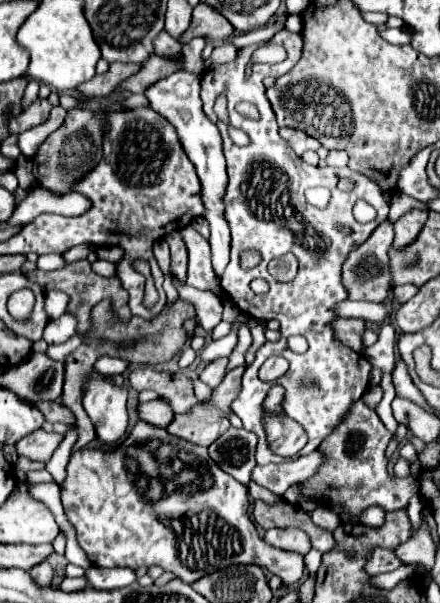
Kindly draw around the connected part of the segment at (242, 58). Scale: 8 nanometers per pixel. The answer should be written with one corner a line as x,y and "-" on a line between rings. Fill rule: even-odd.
282,29
282,31
278,31
268,43
278,43
278,45
282,45
282,47
286,47
286,53
288,53
288,57
282,61
282,63
252,63
250,61
250,57
252,57
252,53
258,49
258,45
250,45
250,47
244,47
244,49
238,49
238,55
236,55
236,59
234,61
230,61
230,63
224,63
224,65
218,65
216,69
210,69
210,71
206,71
204,75
202,75
202,79
200,79
200,85
202,85
202,93
200,93
200,97
202,97
202,103
204,103
204,113
208,115
208,119
210,121
214,121
216,125
218,125
218,129
220,129
220,135
222,135
222,139
224,139
224,155
226,155
226,171
228,171
228,187
226,187
226,197
224,197
224,201
226,201
226,221
228,221
228,225
230,225
230,231
232,231
232,255
230,255
230,263
228,263
228,267
226,267
226,273
224,273
224,279
222,279
222,289
232,297
232,301
238,309
243,313
250,315
256,319
262,319
264,321
270,321
272,319
276,319
280,321
280,333
282,333
282,339
278,341
278,343
266,343
258,353
256,353
256,359
254,359
254,363
252,365
248,365
246,367
246,371
244,371
244,377
242,377
242,391
240,391
240,395
234,399
234,403
232,403
232,413
236,413
240,419
242,419
242,423
244,423
244,429
248,429
248,431
254,431
256,435
258,435
258,447
256,447
256,461
258,461
258,465
268,465
268,463
282,463
284,459
282,457
278,457
276,453
270,453
270,445
266,440
266,434
264,427
262,425
262,417
264,415
264,407
263,401
268,393
268,387
270,385
274,385
274,383
278,383
278,385
282,385
284,389
286,389
286,393
284,393
284,401
282,401
282,411
288,415
288,417
292,417
294,421
298,421
304,429
306,429
306,435
308,435
308,443
306,443
306,447
300,451
300,455
308,455
308,453
312,453
318,445
320,445
320,441
338,425
338,421
348,413
348,409
350,409
350,405
354,403
354,401
358,401
360,397
362,397
362,393
364,393
364,389
366,389
366,385
368,385
368,375
370,375
370,369
372,369
372,365
370,365
370,361
368,359
364,359
364,355
360,355
360,353
356,353
356,351
352,351
350,347
344,347
344,345
340,345
334,337
332,337
332,329
328,327
328,323
334,319
334,313
332,313
332,307
338,303
338,301
342,301
342,299
346,299
346,289
342,287
342,283
340,283
340,267
342,267
342,263
344,263
344,259
346,259
346,255
350,253
350,251
354,251
354,249
358,249
368,237
370,237
370,233
376,229
376,225
380,225
382,221
386,221
388,219
388,211
390,211
390,205
388,205
388,201
386,201
386,195
382,193
382,189
378,189
378,185
374,185
374,181
372,179
368,179
368,177
362,177
362,175
358,175
357,172
352,171
349,167
342,168
334,168
330,166
321,167
324,168
324,174
322,179
322,172
318,170
318,167
312,167
312,165
308,165
308,163
304,163
292,149
290,149
290,145
278,135
278,125
276,125
276,117
274,117
274,111
272,111
272,107
270,107
270,101
266,99
266,93
264,93
264,85
262,85
262,79
266,77
266,75
282,75
282,73
286,73
286,71
290,71
296,63
298,63
298,59
302,57
302,39
300,39
300,33
290,33
288,29
-
220,93
226,93
226,97
228,97
228,123
232,125
232,127
236,127
236,129
242,129
248,137
250,137
250,145
248,147
238,147
238,145
234,145
232,143
232,139
228,137
228,125
226,123
222,123
222,121
218,121
218,117
216,117
216,113
214,113
214,101
216,101
216,97
220,95
-
240,101
250,101
250,103
254,103
256,107
258,107
258,113
260,113
260,117
254,121
254,119
248,119
248,117
244,117
244,115
240,115
238,111
236,111
236,107
234,107
234,103
240,103
-
340,177
352,177
352,179
356,179
356,189
352,191
352,193
344,193
344,191
340,191
338,187
336,187
336,183
338,183
338,179
-
318,185
322,185
322,187
328,187
330,191
332,191
332,199
330,199
330,205
326,207
326,209
318,209
318,207
312,207
308,201
306,201
306,197
304,197
304,191
308,189
308,187
318,187
-
358,199
366,199
366,203
370,203
374,209
376,209
376,219
374,221
370,221
370,223
366,223
366,225
362,225
362,223
358,223
356,219
354,219
354,215
352,215
352,207
354,207
354,203
358,201
-
338,223
348,223
350,227
352,227
352,233
350,235
342,235
340,231
336,231
336,225
-
244,247
248,247
248,249
256,249
256,251
262,251
262,261
256,265
256,267
252,267
252,269
244,269
242,265
236,265
236,249
244,249
-
284,253
294,253
296,255
296,259
298,259
298,263
300,263
300,267
298,267
298,275
296,275
296,279
292,279
290,283
280,283
280,281
276,281
268,271
266,271
266,265
268,265
268,261
272,259
272,257
276,257
276,255
284,255
-
254,277
262,277
262,279
266,279
268,281
268,285
270,285
270,291
268,293
264,293
264,295
256,295
256,293
252,293
252,289
250,289
250,281
254,279
-
294,335
302,335
306,341
308,341
308,351
306,353
294,353
290,347
288,347
288,337
294,337
-
272,355
278,355
278,357
284,357
284,359
288,359
288,363
290,363
290,369
286,371
286,375
282,375
278,381
274,381
274,383
264,383
264,381
260,381
258,379
258,369
260,369
260,363
264,363
268,357
272,357

